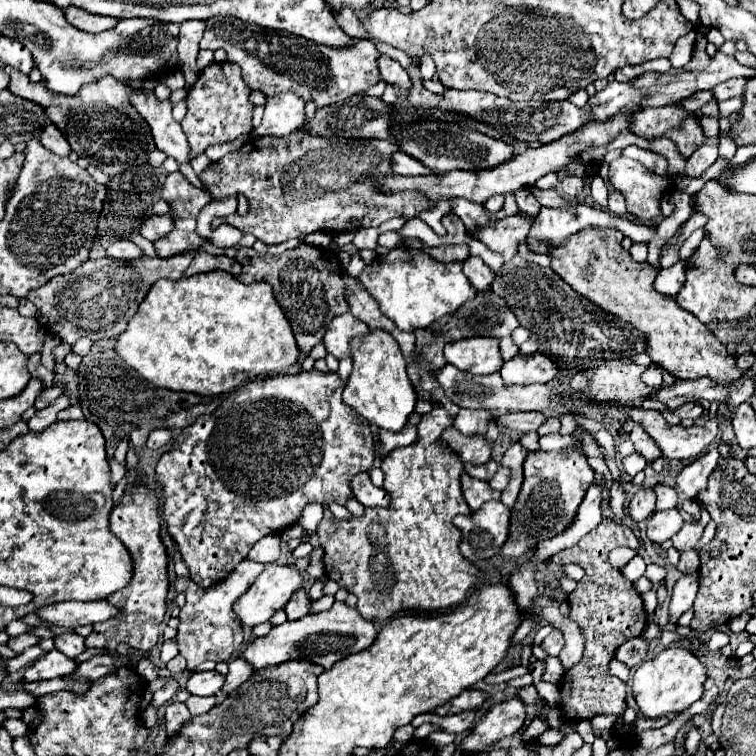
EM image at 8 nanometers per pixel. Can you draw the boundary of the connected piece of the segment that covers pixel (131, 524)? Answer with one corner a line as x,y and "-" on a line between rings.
133,485
125,491
123,501
119,507
111,511
111,531
119,537
119,541
129,549
129,555
133,559
133,577
131,581
119,589
117,593
109,595
107,601
119,609
115,619
121,625
93,625
91,635
85,639
87,649
103,647
105,655
117,657
119,653
115,647
125,641
135,649
153,649
157,645
159,633
161,633
161,621
167,611
167,551
159,539
159,499
153,491
145,489
143,485

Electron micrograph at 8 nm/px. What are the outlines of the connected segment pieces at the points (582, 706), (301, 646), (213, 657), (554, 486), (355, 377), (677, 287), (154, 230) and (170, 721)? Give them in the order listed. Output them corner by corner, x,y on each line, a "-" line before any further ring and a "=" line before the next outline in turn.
605,519
589,533
585,535
577,545
571,549
555,553
551,559
557,565
563,565
567,561
573,561
585,569
583,579
577,583
577,587
569,595
569,607
571,615
583,637
585,637
585,651
583,659
571,667
561,683
561,709
569,711
563,715
565,721
579,721
579,719
591,719
593,715
603,715
603,713
623,713
627,709
625,695
627,695
627,685
613,677
607,669
607,663
613,659
617,647
633,637
639,637
645,627
647,627
647,613
643,607
641,595
633,589
633,583
623,577
619,569
615,569
607,559
609,553
615,547
629,547
633,551
641,549
641,541
635,537
633,529
625,527
623,523
615,519
=
335,601
335,605
327,611
311,613
297,621
287,621
283,625
273,627
269,635
257,637
253,643
249,643
243,649
241,657
253,667
253,671
281,665
285,661
293,661
293,659
313,661
313,663
321,665
323,669
331,669
335,661
341,661
347,655
369,649
377,641
377,633
379,633
379,627
373,621
363,619
357,613
357,609
351,609
345,603
=
251,559
241,561
233,573
229,573
221,585
217,585
215,589
203,591
201,587
195,584
189,577
175,577
173,589
175,593
183,593
187,597
185,607
181,607
179,613
179,653
187,659
187,671
193,671
199,663
203,661
229,661
237,649
243,643
243,627
241,621
237,617
237,613
233,611
235,601
241,597
241,593
245,593
245,589
249,589
253,585
253,581
259,577
259,573
265,569
265,565
255,563
=
575,447
559,451
531,451
525,459
525,481
511,513
509,543
501,553
505,557
521,557
527,549
535,549
539,541
551,539
567,529
587,487
593,483
593,477
595,471
589,467
583,451
=
371,331
365,337
353,339
351,353
353,353
353,371
343,391
345,405
353,407
361,417
377,425
379,429
387,429
393,433
401,431
407,423
407,417
415,409
417,393
407,377
405,357
397,341
393,341
393,337
389,337
389,333
385,331
=
679,261
673,267
659,271
659,275
655,279
655,289
665,295
675,297
681,291
683,283
685,283
685,263
=
153,215
145,221
145,225
141,227
139,233
149,241
157,241
157,239
169,235
173,229
175,229
173,219
169,215
=
175,701
175,703
171,703
171,705
167,707
167,711
165,711
165,723
167,723
167,733
171,733
171,735
169,735
171,739
177,737
175,733
189,721
189,717
191,717
191,713
189,713
189,709
185,707
185,703

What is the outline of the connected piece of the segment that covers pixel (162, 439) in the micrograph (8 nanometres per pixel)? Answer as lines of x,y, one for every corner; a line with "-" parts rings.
155,429
155,431
149,433
147,447
149,447
149,449
159,449
159,447
163,447
169,439
171,439
171,431
169,431
169,429

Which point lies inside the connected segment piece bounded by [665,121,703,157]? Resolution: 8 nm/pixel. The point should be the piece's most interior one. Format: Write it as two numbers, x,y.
690,138

